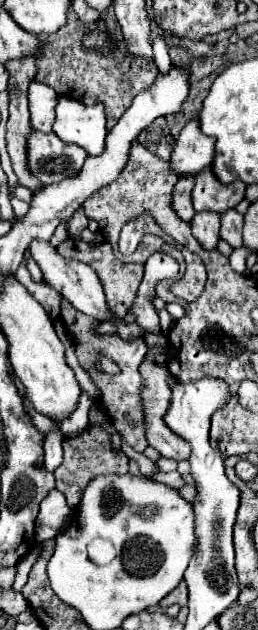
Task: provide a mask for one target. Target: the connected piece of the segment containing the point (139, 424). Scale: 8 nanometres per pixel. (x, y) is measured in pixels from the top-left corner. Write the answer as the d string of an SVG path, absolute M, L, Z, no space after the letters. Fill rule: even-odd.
M64 303L64 323L66 329L70 333L70 337L76 343L76 355L80 359L80 365L90 373L92 381L96 383L96 387L100 389L100 405L106 409L106 415L110 417L114 429L124 437L124 441L138 453L142 453L148 447L146 441L146 429L144 429L144 405L142 405L142 375L138 373L138 365L142 363L144 355L146 355L146 345L144 339L138 339L136 343L120 343L120 339L112 337L96 337L92 335L92 325L96 325L94 319L88 319L86 315L80 315L74 307L68 307L68 303ZM96 355L104 355L108 359L112 359L118 367L120 373L118 375L108 375L100 369L96 369Z

